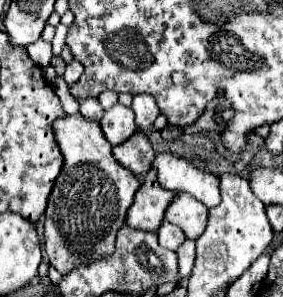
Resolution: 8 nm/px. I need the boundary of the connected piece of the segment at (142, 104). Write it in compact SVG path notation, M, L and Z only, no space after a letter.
M150 94L134 96L132 110L134 110L134 114L136 114L136 126L138 126L140 130L152 128L154 120L156 120L158 114L160 114L160 108L158 108L156 100L154 100Z

